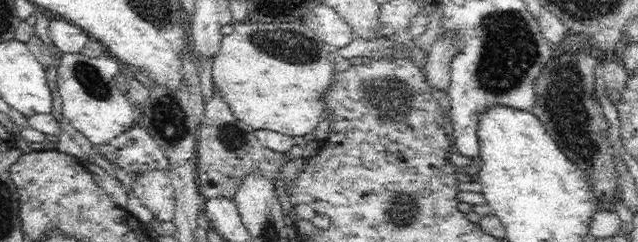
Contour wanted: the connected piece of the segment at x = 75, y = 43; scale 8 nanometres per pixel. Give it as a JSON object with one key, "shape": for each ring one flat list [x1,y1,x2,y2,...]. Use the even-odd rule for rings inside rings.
{"shape":[[51,20,48,33,53,44,60,49,62,55,81,53,90,38,81,27,65,20]]}

